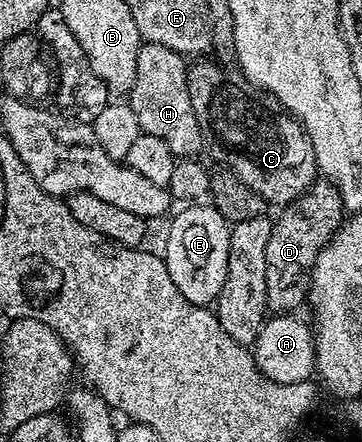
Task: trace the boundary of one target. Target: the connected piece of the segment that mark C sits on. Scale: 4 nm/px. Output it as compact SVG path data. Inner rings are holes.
M209 57L202 63L190 62L187 70L191 109L197 114L207 151L209 147L224 170L235 173L247 189L255 189L266 204L274 203L277 209L288 207L317 182L317 154L298 119L284 109L268 107L240 70L226 69Z

